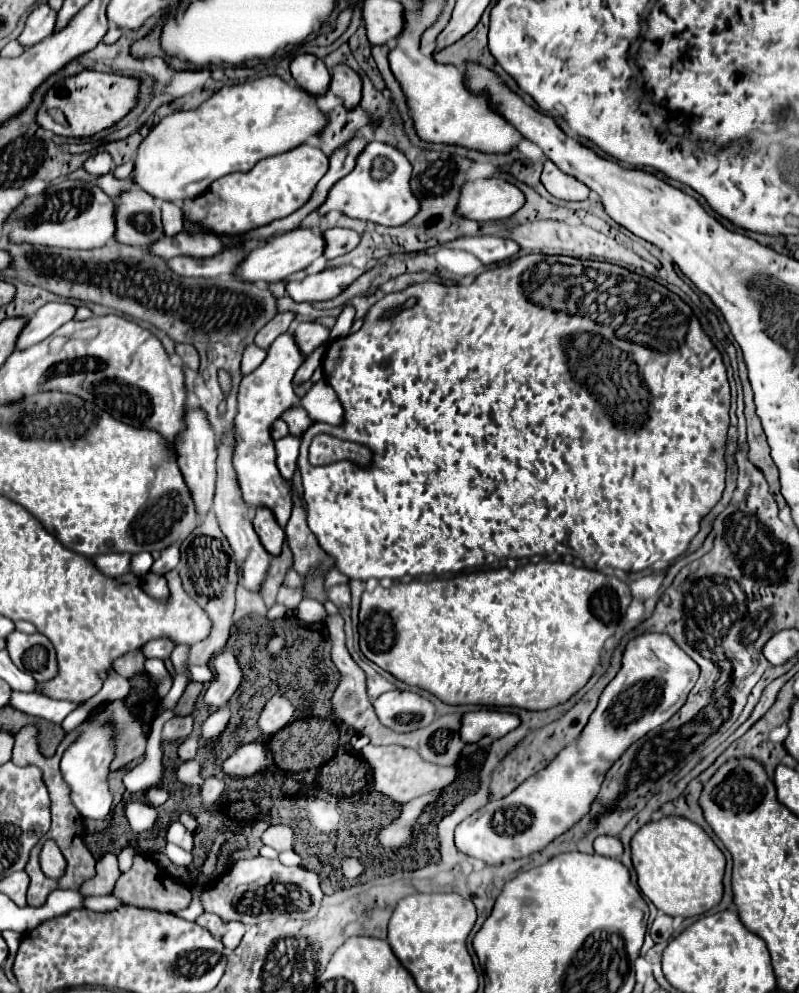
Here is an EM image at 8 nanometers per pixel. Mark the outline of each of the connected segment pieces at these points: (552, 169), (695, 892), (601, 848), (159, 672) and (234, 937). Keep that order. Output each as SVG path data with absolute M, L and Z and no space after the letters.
M553 161L545 163L545 169L541 173L541 183L553 197L563 201L585 201L589 195L589 189L581 181L563 173Z
M671 815L643 825L631 839L631 861L641 893L665 915L695 917L721 901L725 857L711 837L685 817Z
M607 835L597 837L593 847L595 847L595 853L597 855L603 855L603 857L617 859L617 857L623 855L623 847L621 847L621 841L617 837L607 837Z
M156 658L147 659L145 662L145 670L161 683L161 697L167 695L171 689L173 679L167 671L163 660Z
M233 921L233 923L227 923L227 925L225 925L225 933L223 933L221 941L223 941L223 945L225 945L225 949L227 949L229 953L235 951L235 947L239 945L243 933L245 933L245 925L239 923L239 921Z

